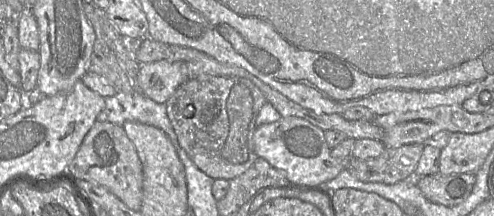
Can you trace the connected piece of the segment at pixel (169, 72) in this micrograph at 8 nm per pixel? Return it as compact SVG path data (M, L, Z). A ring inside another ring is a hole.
M183 61L140 63L137 75L138 89L157 103L166 103L187 79L187 64Z

